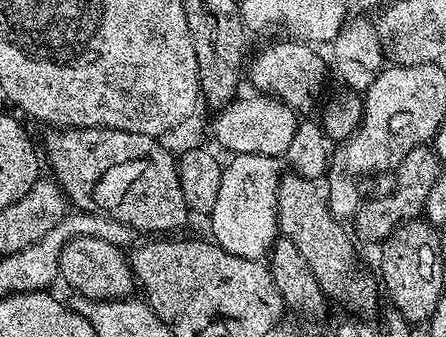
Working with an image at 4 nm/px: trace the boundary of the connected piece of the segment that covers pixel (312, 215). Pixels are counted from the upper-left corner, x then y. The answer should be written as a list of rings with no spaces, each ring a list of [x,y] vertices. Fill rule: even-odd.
[[[287,173],[280,178],[279,181],[279,188],[277,189],[277,221],[279,222],[279,235],[282,236],[284,239],[288,239],[289,241],[293,241],[293,245],[297,245],[297,249],[303,256],[305,257],[305,261],[309,261],[309,269],[313,269],[313,277],[317,277],[317,281],[319,282],[319,288],[321,288],[324,293],[328,296],[331,295],[335,299],[340,299],[341,302],[344,303],[345,306],[348,307],[348,312],[354,313],[356,316],[359,317],[371,317],[371,314],[374,313],[375,310],[379,307],[379,295],[381,297],[381,287],[380,284],[377,282],[376,276],[370,275],[367,271],[362,271],[359,268],[359,263],[355,260],[355,245],[357,246],[356,240],[353,238],[352,232],[348,230],[346,226],[340,220],[335,218],[335,215],[332,214],[330,209],[327,207],[327,200],[325,198],[324,192],[321,190],[320,184],[319,187],[317,184],[314,183],[314,178],[308,177],[306,174],[303,173]]]

